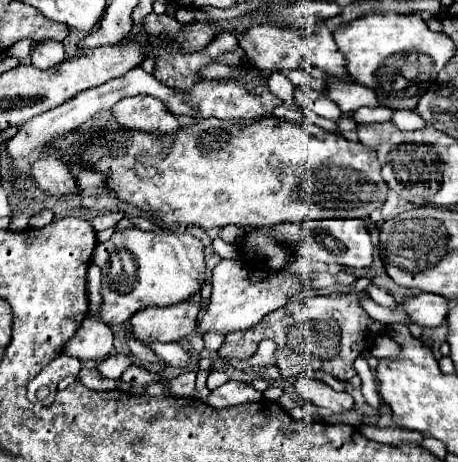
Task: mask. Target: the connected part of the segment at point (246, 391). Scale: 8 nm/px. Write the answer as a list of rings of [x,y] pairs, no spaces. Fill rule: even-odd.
[[[228,381],[226,385],[222,385],[210,393],[206,403],[212,405],[214,409],[224,409],[224,407],[234,407],[234,405],[242,405],[242,403],[254,403],[260,399],[262,399],[262,393],[256,391],[251,385]],[[212,399],[216,399],[216,401],[212,401]]]

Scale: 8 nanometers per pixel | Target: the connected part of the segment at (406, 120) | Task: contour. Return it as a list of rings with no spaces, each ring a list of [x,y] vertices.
[[[396,111],[390,119],[400,131],[412,131],[412,129],[422,129],[426,123],[420,121],[420,115],[414,111]]]

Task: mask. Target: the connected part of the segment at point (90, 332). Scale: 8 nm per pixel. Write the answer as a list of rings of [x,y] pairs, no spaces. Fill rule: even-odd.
[[[86,317],[76,337],[66,343],[64,353],[80,361],[102,361],[112,353],[112,349],[112,329],[102,321]]]

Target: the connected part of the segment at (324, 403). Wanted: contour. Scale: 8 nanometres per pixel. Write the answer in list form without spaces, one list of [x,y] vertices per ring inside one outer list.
[[[298,379],[294,385],[296,385],[298,393],[306,401],[318,405],[326,413],[344,413],[344,411],[352,409],[352,405],[354,405],[354,399],[346,391],[344,393],[336,393],[330,385],[326,385],[322,381]]]

